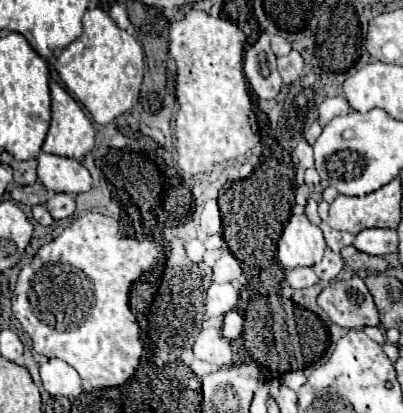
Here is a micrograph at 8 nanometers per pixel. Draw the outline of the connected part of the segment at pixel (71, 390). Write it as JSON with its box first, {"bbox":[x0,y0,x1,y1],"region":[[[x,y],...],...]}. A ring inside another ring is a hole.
{"bbox":[41,358,83,396],"region":[[[59,358],[41,360],[41,380],[51,396],[79,396],[83,392],[77,370]]]}

